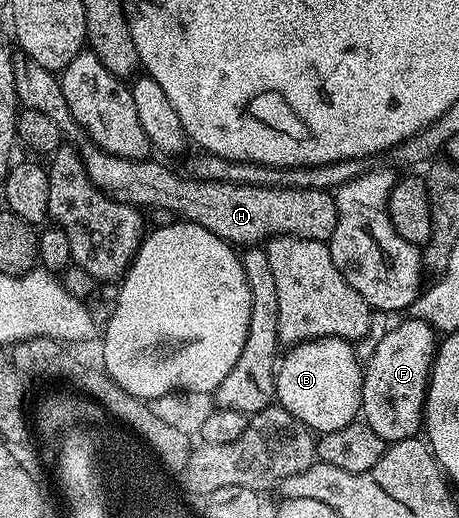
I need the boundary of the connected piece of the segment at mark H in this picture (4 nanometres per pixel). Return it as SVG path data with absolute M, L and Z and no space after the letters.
M20 57L16 65L16 102L25 111L37 111L50 117L54 125L58 125L61 136L78 152L82 165L90 177L92 184L104 195L109 195L119 203L129 203L131 207L145 209L172 209L177 217L189 223L202 225L202 229L210 229L219 239L225 239L233 245L260 245L278 235L293 235L303 239L319 239L326 241L334 233L334 225L338 225L338 209L336 197L331 190L294 189L293 187L255 187L254 185L234 185L223 183L221 179L197 179L182 176L155 163L155 158L127 159L118 157L97 145L91 137L78 125L74 113L70 113L70 105L66 105L66 96L62 94L62 85L53 72L47 71L30 58Z

